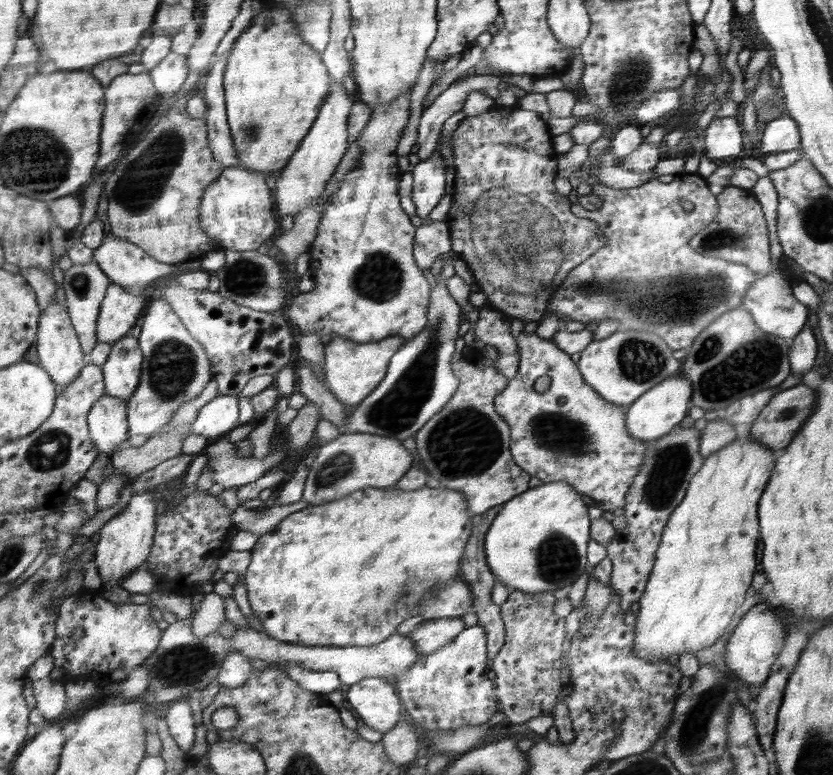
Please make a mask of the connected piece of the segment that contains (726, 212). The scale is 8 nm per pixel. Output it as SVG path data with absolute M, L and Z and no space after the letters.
M728 185L717 196L717 201L722 202L722 214L718 214L718 222L710 222L704 230L695 234L696 238L693 237L691 241L694 250L702 250L703 255L712 258L745 264L760 276L770 274L775 269L771 265L766 218L752 189L744 190Z

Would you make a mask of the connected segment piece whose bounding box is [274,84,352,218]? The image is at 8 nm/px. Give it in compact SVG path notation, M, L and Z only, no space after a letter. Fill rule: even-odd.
M332 84L324 104L319 108L316 120L313 122L309 135L301 142L299 150L293 154L292 160L280 172L276 181L274 198L277 199L278 214L296 218L302 210L317 204L317 198L324 192L326 185L337 172L341 161L348 152L349 132L348 122L352 112L352 102L344 92L342 84Z

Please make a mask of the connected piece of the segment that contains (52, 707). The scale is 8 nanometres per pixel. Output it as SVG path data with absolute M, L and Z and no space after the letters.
M51 677L33 682L37 708L49 719L58 718L66 712L68 704L67 685Z

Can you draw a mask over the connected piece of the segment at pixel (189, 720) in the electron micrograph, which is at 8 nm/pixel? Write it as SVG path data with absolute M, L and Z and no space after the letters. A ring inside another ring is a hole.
M180 699L169 705L166 709L169 732L177 745L188 753L196 746L196 730L198 730L194 712L190 706L189 699Z

